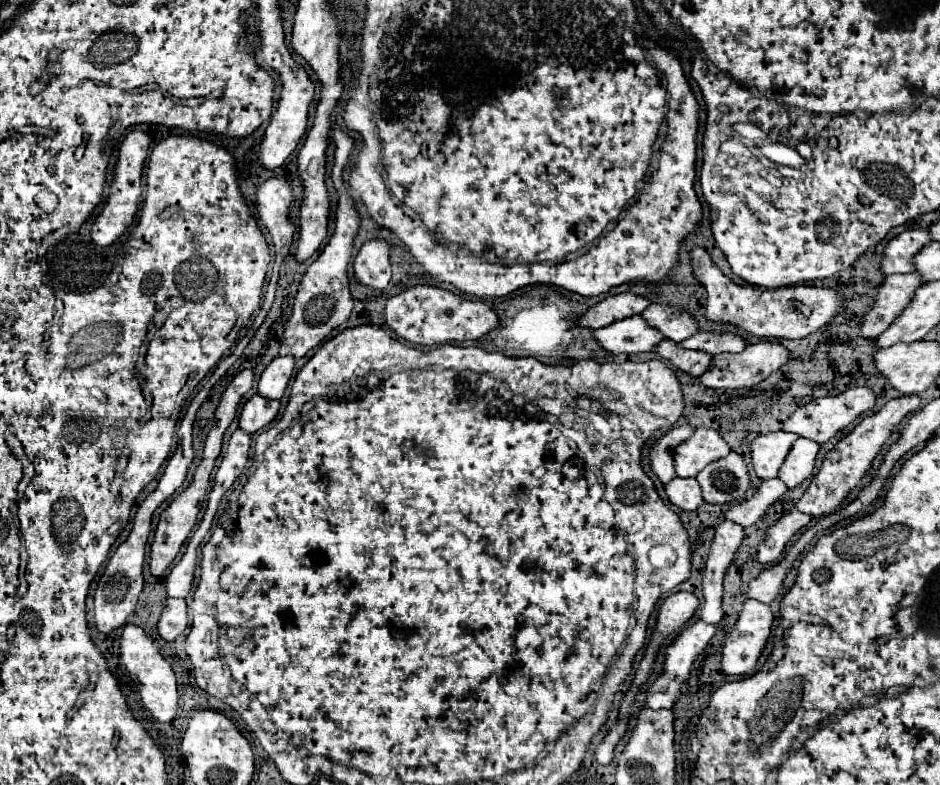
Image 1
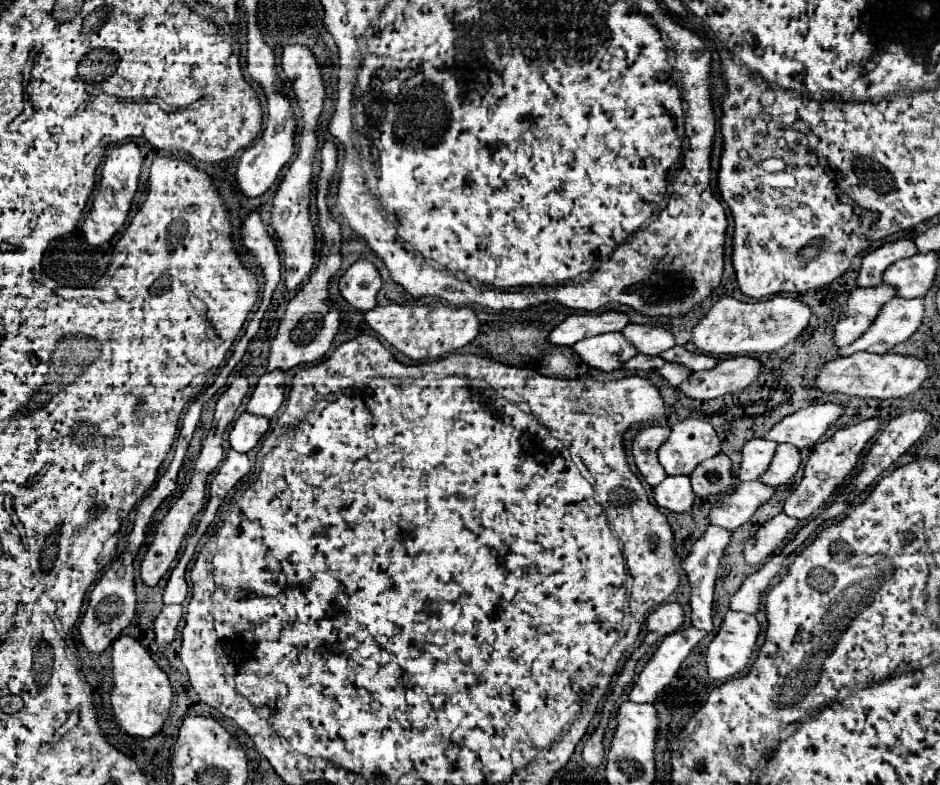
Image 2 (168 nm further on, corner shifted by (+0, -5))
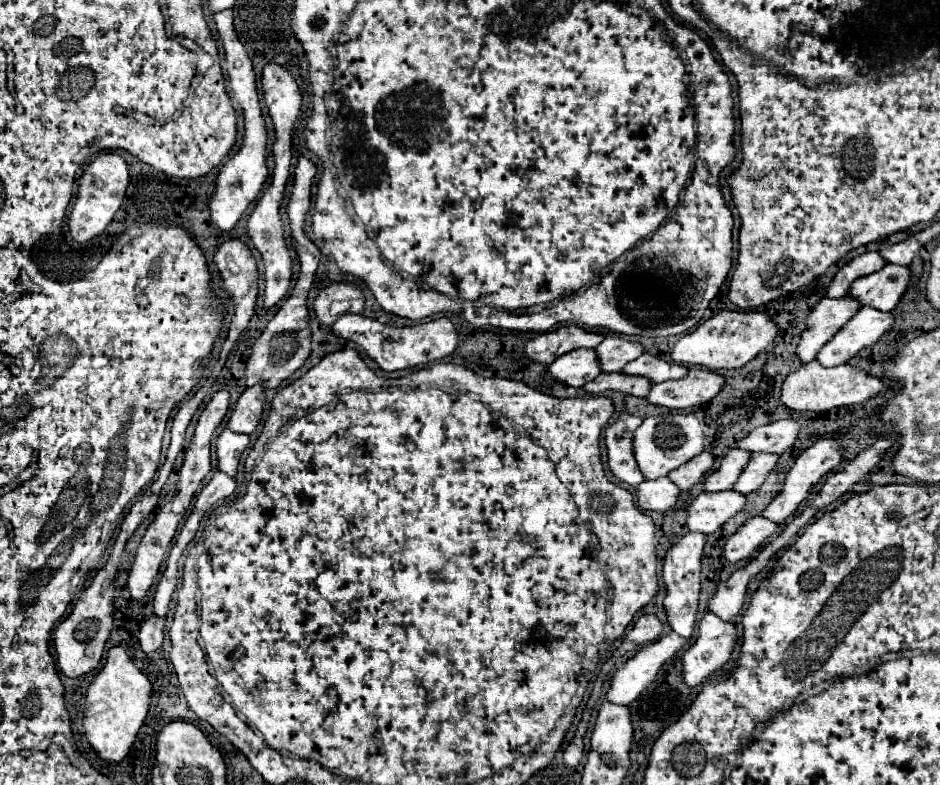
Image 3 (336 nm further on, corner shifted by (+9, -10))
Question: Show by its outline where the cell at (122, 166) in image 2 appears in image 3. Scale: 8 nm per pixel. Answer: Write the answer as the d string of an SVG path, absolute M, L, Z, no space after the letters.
M103 152L99 154L81 174L79 186L77 186L77 198L69 214L69 232L77 242L89 242L91 238L99 236L107 224L113 220L115 212L121 206L121 200L125 196L125 188L129 184L127 164L125 160L115 152Z

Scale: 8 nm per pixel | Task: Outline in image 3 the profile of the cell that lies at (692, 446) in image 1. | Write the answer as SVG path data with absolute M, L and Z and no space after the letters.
M673 412L645 418L633 434L633 456L647 480L667 476L671 470L679 468L699 452L703 452L703 430L697 416L691 412Z

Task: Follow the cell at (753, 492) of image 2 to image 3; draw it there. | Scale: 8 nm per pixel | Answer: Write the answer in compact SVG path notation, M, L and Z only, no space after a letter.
M735 490L701 492L687 508L687 528L691 532L713 534L745 504L745 494Z

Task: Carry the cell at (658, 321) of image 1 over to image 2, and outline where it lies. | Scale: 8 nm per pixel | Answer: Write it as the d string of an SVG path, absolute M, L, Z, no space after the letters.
M630 323L622 333L640 353L646 355L660 355L668 347L676 345L676 339L668 329L652 327L648 323Z

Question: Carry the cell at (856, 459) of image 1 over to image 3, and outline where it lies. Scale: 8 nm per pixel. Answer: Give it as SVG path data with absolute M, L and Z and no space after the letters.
M817 440L813 446L809 446L793 464L793 468L787 472L787 478L783 482L783 488L779 490L779 494L771 500L771 504L761 512L763 518L775 522L775 524L781 524L785 522L789 516L795 514L799 502L803 502L805 498L809 498L809 494L819 486L819 482L823 480L823 476L827 476L835 466L839 466L843 460L843 452L841 452L841 446L839 442L835 440Z

